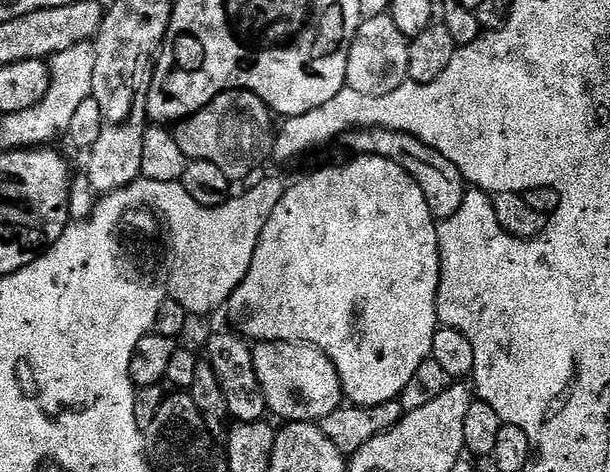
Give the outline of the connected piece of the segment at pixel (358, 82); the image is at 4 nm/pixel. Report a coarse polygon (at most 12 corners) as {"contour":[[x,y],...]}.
{"contour":[[364,17],[347,49],[346,89],[376,96],[409,78],[408,35]]}

